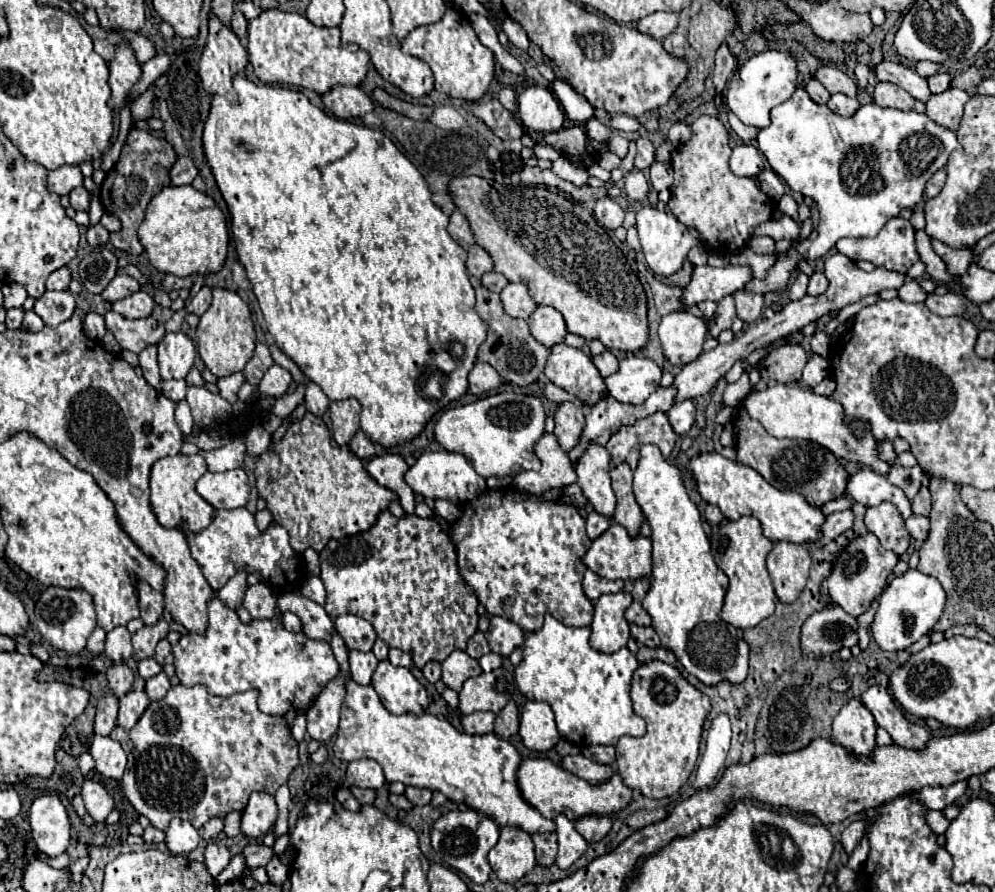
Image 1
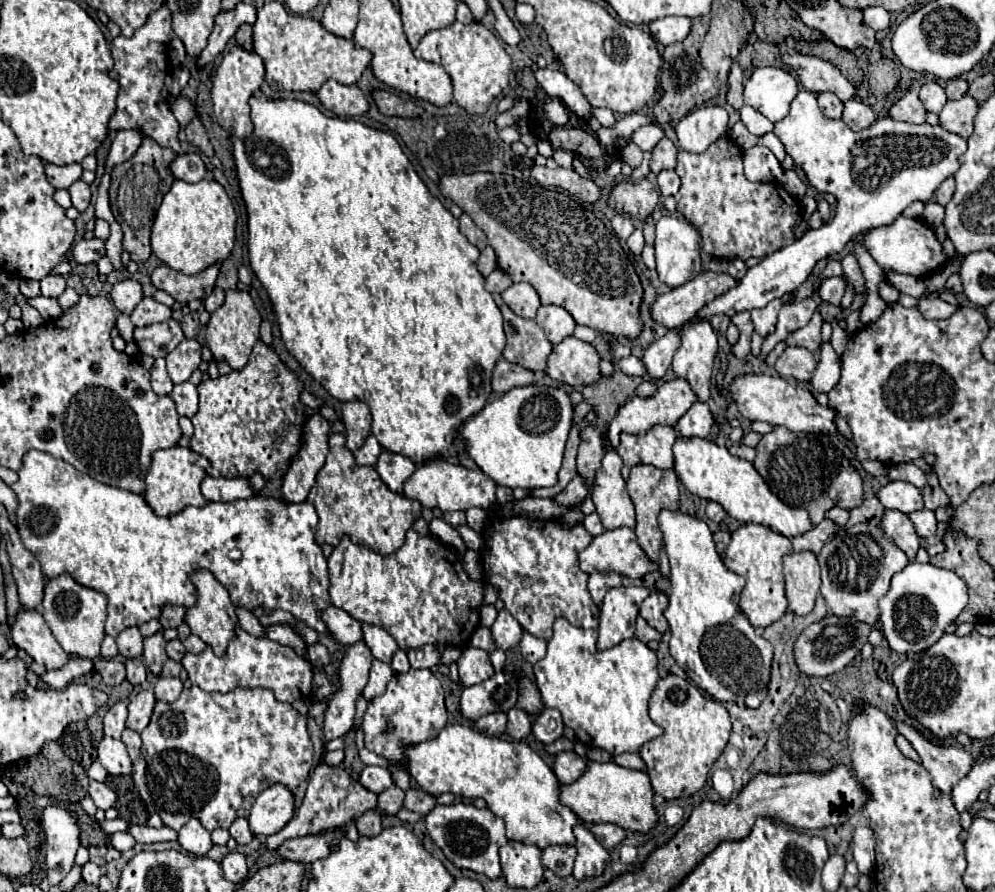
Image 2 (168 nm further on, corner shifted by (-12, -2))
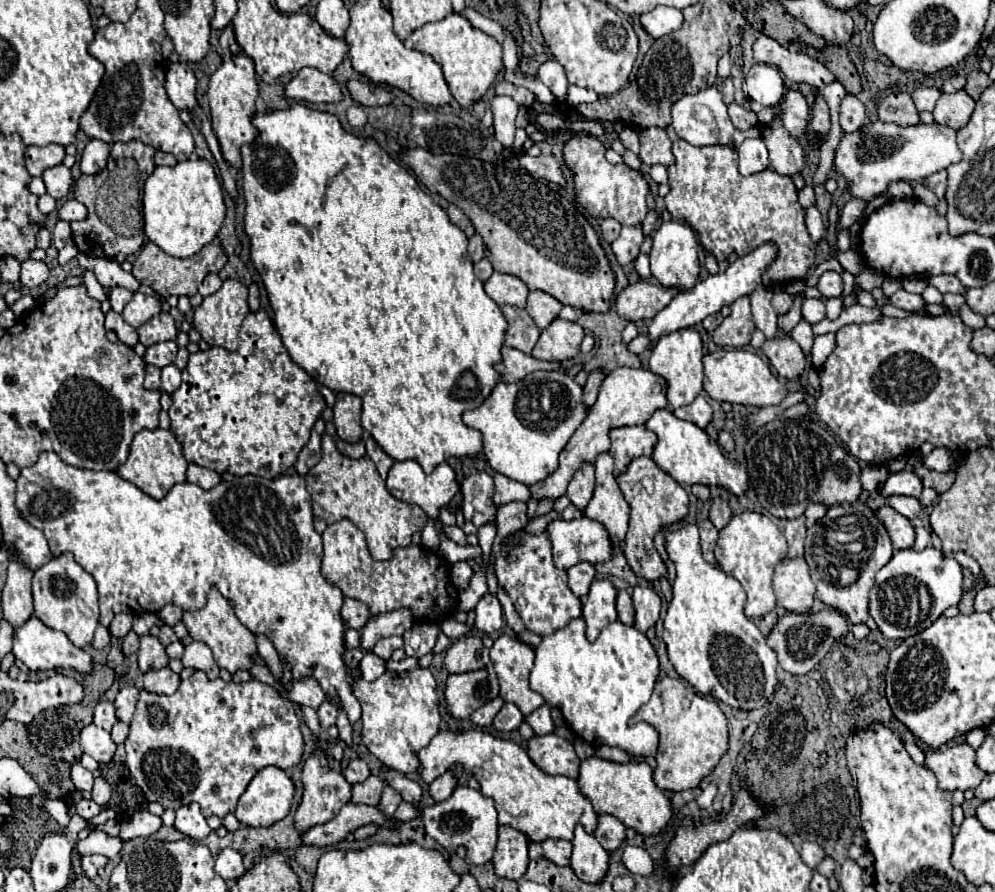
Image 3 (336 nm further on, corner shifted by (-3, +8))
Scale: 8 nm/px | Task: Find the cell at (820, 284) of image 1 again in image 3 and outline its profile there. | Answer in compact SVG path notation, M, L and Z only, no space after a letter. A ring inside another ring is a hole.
M826 271L826 273L820 277L820 281L818 281L816 287L820 289L820 293L822 293L824 297L842 297L842 291L844 291L842 277L840 277L836 271Z

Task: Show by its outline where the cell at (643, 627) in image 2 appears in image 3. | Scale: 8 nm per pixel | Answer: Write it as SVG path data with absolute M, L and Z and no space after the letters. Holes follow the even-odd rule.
M618 591L616 611L618 611L618 619L624 625L632 625L634 623L634 607L632 607L632 597L630 597L628 591Z

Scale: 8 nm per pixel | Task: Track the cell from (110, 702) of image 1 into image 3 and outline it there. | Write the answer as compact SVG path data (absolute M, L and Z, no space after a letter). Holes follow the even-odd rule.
M100 701L96 705L96 711L94 711L94 723L106 731L112 731L112 725L116 723L116 715L114 715L114 705L110 701Z

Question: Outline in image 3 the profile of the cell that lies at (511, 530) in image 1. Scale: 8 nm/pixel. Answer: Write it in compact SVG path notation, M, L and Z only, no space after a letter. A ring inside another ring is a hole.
M546 533L538 537L530 535L530 539L526 539L518 551L514 551L514 559L506 559L506 545L502 545L502 555L496 559L494 567L498 583L510 595L528 631L546 637L562 629L570 619L582 615L580 599L566 587L566 571L556 569L552 563L552 547Z

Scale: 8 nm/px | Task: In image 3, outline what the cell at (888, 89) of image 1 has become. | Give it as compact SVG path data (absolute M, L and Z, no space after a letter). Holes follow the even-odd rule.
M892 93L878 107L878 119L884 123L896 123L900 127L918 125L920 117L914 107L914 101L908 93Z

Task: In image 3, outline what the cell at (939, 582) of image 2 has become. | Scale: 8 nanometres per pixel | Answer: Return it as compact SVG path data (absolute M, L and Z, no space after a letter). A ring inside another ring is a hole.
M926 547L924 551L902 549L894 551L892 559L876 573L876 583L870 591L870 615L878 623L878 629L888 639L906 639L928 629L948 607L956 605L962 595L962 567L956 559L944 555L934 547Z

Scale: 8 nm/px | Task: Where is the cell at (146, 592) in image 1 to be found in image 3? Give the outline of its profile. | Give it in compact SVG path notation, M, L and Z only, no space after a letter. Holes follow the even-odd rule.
M166 605L166 607L162 607L162 611L158 613L158 617L166 623L166 625L170 625L170 627L174 627L176 623L180 623L182 621L182 609L180 607L176 607L176 605Z

